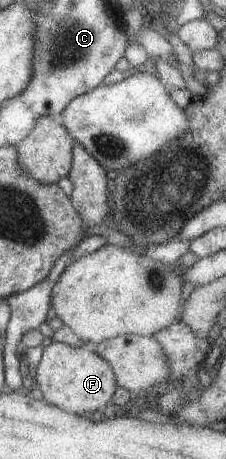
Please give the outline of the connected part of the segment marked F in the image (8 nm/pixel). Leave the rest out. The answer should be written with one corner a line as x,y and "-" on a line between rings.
51,340
49,345
42,349
40,360
31,371
42,398
61,410
85,415
111,407
116,387
112,368
97,354
89,351
86,345
70,347

